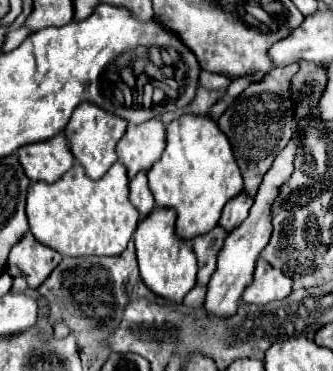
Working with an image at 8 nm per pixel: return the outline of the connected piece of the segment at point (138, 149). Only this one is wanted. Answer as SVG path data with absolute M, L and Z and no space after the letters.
M146 120L144 124L130 124L120 138L116 152L118 160L134 178L140 168L152 168L166 148L166 128L160 120Z

